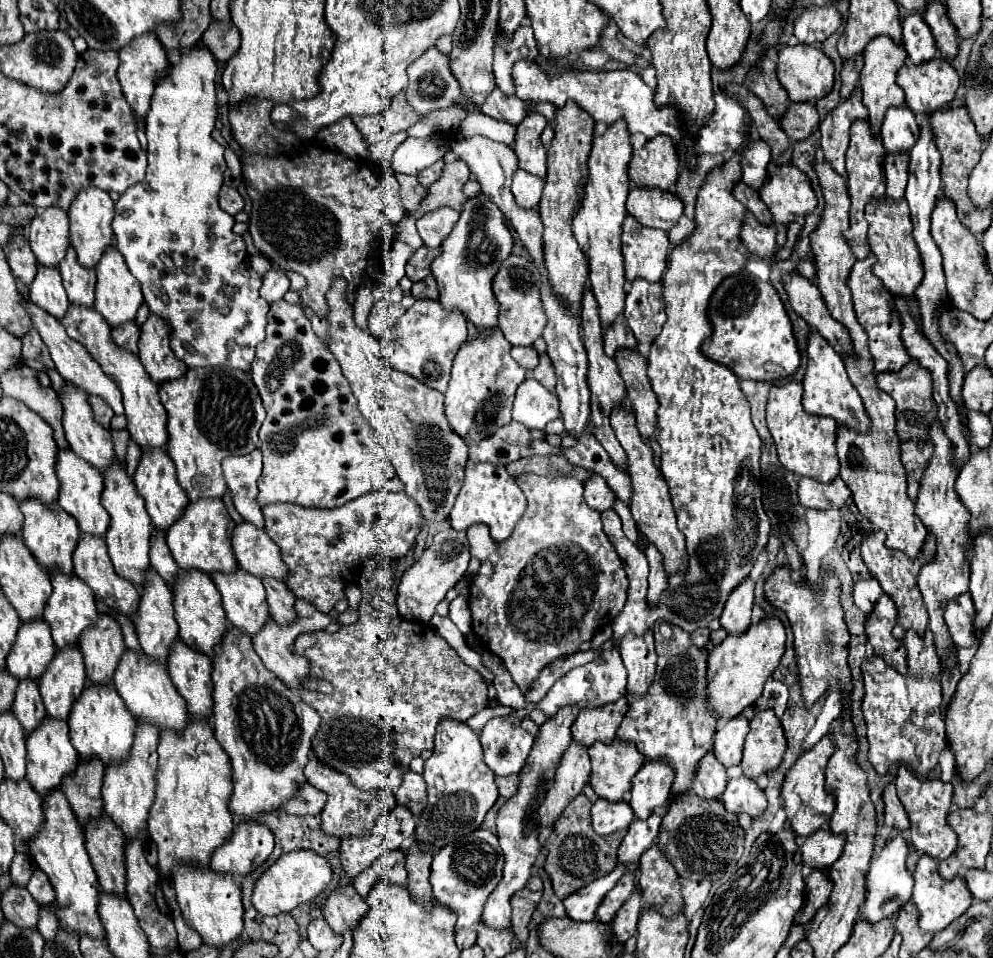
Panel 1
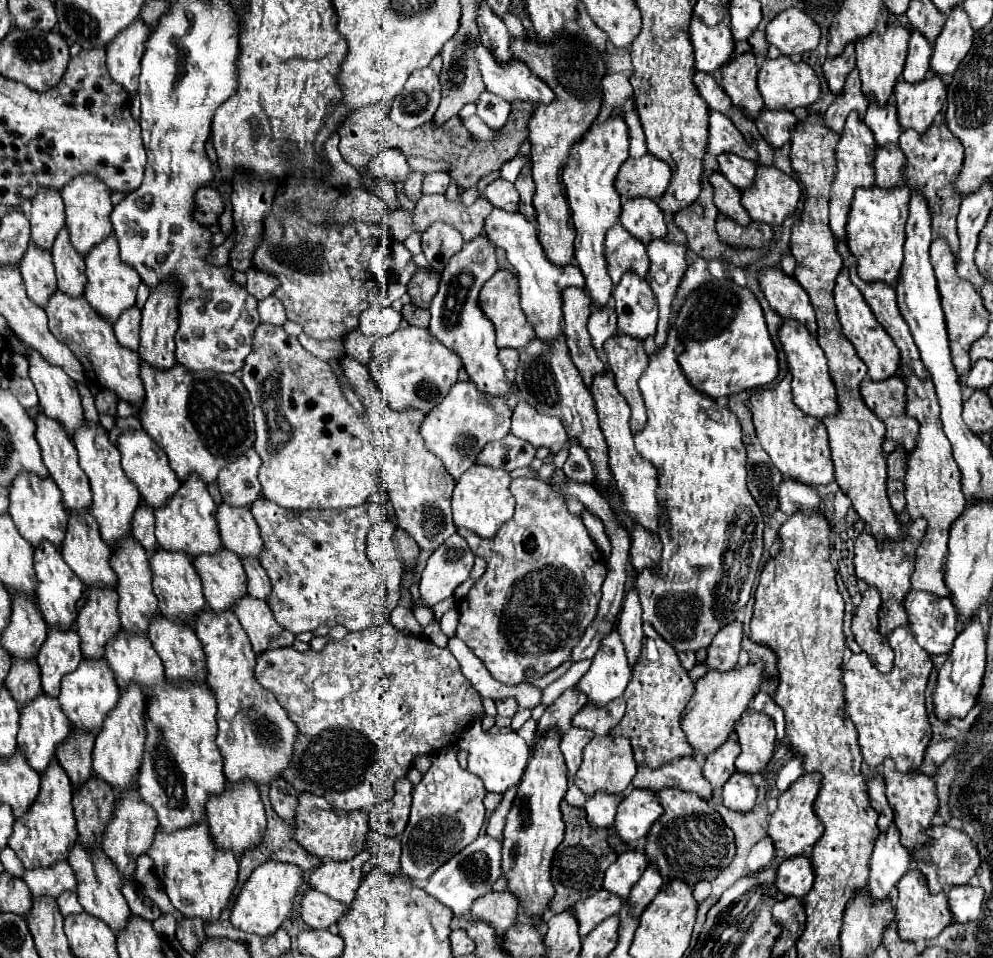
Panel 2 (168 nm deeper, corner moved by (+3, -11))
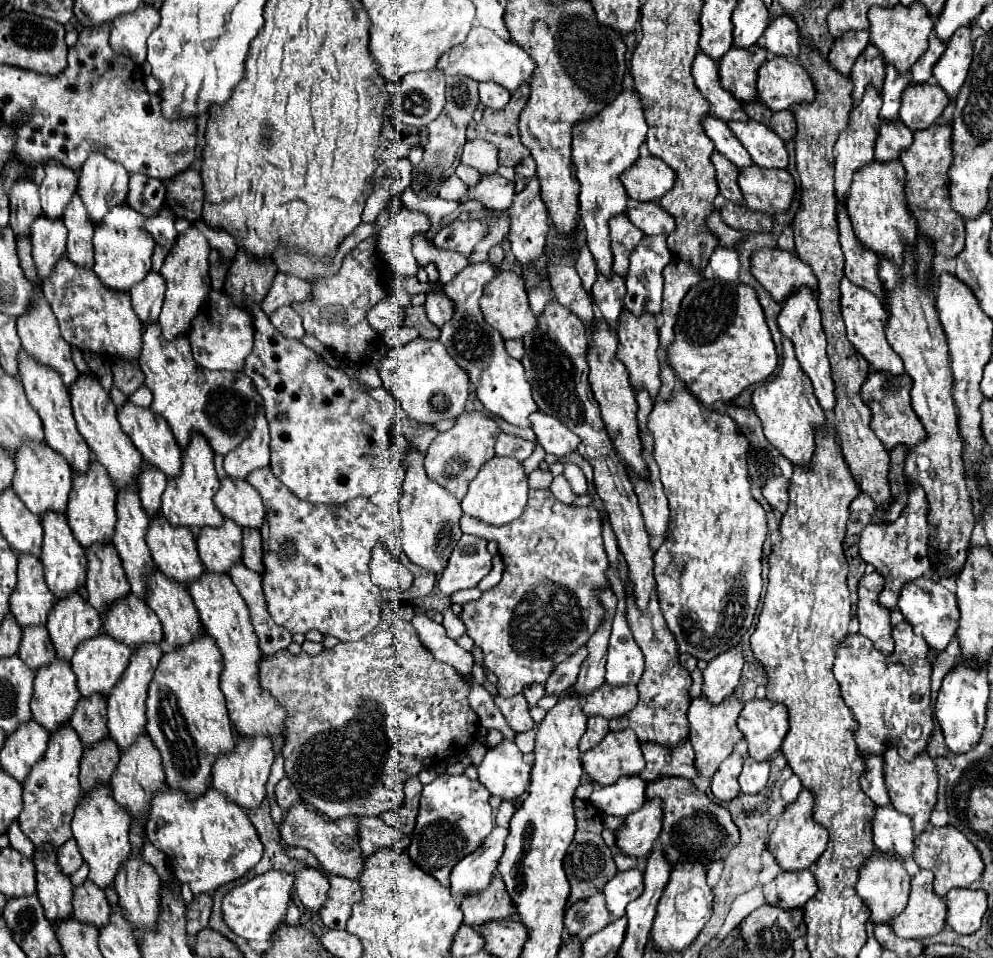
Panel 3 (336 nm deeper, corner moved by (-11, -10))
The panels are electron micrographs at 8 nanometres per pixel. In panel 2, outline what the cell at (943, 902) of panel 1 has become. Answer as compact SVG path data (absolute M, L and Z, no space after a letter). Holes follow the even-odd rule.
M908 870L898 882L898 900L896 900L896 914L898 914L898 936L908 942L936 938L950 922L950 908L946 906L946 894L932 896L926 886L926 878L920 870Z

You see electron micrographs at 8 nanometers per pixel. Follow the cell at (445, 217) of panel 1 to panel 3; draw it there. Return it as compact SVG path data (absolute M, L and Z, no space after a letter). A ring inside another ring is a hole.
M452 221L446 227L438 231L438 235L432 239L432 243L438 249L448 249L462 253L464 257L470 257L474 245L486 235L486 227L478 221Z

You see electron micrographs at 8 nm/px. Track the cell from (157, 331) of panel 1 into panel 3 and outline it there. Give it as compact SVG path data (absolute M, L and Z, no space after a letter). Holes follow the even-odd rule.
M188 229L186 233L180 233L176 239L174 249L168 253L164 265L162 265L162 277L166 281L166 299L160 313L160 329L166 341L174 341L176 337L188 333L192 319L198 315L198 309L202 301L208 295L210 289L210 263L208 263L210 243L198 229Z

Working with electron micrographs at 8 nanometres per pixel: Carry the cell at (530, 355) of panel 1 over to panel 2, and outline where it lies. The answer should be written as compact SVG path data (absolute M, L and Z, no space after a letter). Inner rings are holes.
M498 270L480 290L480 298L478 298L478 304L482 308L482 312L486 314L486 318L494 324L494 330L496 330L496 346L502 348L498 352L498 358L500 362L506 366L508 372L514 372L514 366L518 366L518 350L514 348L522 348L526 346L526 342L530 342L536 334L532 330L532 326L528 324L526 316L522 314L522 308L520 308L520 302L518 302L518 280L512 272L506 272L506 270Z

